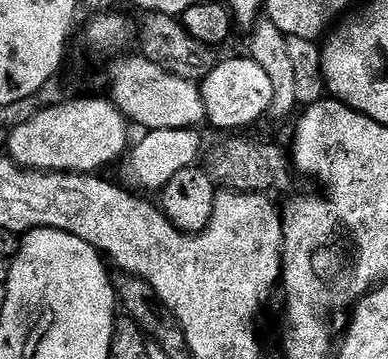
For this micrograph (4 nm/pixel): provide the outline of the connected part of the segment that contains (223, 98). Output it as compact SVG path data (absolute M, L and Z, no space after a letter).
M250 57L244 59L228 59L217 62L216 68L210 72L199 84L202 101L204 102L204 113L207 122L213 123L216 127L221 127L224 131L236 131L239 127L248 127L251 123L256 123L260 118L269 114L269 107L272 99L272 87L270 77L266 77L266 69L262 65L255 63Z

